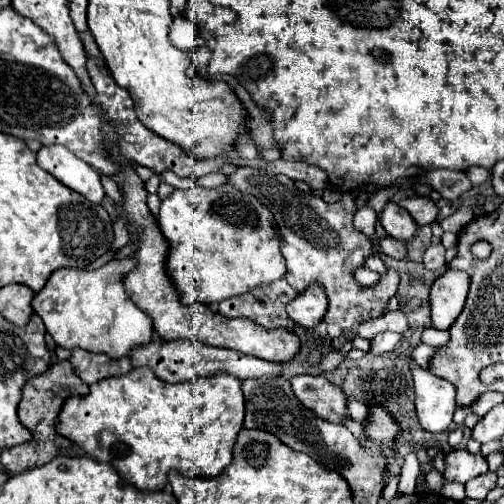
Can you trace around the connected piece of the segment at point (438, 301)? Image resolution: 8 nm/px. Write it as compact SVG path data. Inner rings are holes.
M446 270L440 278L434 280L430 288L430 314L432 326L438 330L448 330L458 318L458 312L464 308L468 296L470 276L460 270Z

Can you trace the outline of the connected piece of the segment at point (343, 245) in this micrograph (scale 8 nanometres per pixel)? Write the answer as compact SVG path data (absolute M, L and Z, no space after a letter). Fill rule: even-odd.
M240 168L236 174L230 176L230 184L234 184L236 188L240 188L242 192L252 192L254 196L258 196L260 200L266 200L266 206L270 208L270 212L274 214L278 228L282 232L282 254L286 258L286 280L288 284L296 290L296 292L304 292L308 286L318 284L326 290L328 296L328 314L326 314L326 324L336 324L342 330L350 328L356 322L366 322L366 320L374 320L378 316L384 314L388 300L396 294L398 284L400 284L400 272L394 268L388 268L380 280L372 286L362 286L354 280L354 270L362 268L366 258L374 254L372 248L372 238L364 236L362 232L358 232L352 226L352 216L356 212L356 204L354 204L354 196L350 192L342 194L342 198L334 204L326 204L322 198L316 198L312 194L300 192L294 182L284 176L284 174L266 174L262 170L254 170L254 168Z

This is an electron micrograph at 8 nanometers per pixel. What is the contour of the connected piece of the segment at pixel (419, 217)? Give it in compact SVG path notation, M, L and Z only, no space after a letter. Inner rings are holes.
M408 196L408 198L402 198L398 204L410 212L410 216L416 220L418 226L428 226L430 222L436 220L438 208L430 198Z

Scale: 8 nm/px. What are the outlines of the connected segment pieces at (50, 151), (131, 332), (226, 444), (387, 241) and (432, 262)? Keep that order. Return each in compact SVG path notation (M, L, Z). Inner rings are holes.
M42 146L38 150L38 164L62 184L86 196L90 202L102 202L104 188L100 182L100 174L64 146Z
M134 258L110 260L98 270L54 270L46 286L34 296L32 308L42 318L54 342L66 350L82 348L106 354L112 360L128 356L132 348L150 342L152 320L128 296L124 274L136 266Z
M132 368L126 376L114 376L92 384L86 396L70 396L58 414L56 432L82 446L90 458L112 464L118 474L138 490L156 492L168 486L170 470L178 470L184 476L214 478L230 466L242 420L244 396L236 376L220 372L208 378L168 384L158 380L150 368Z
M386 236L386 238L380 240L380 248L382 248L384 254L388 254L392 258L406 258L406 252L408 252L404 242L398 242L398 240L390 238L390 236Z
M432 244L426 248L424 252L424 266L428 270L438 270L438 268L444 268L446 266L446 248L442 244Z

